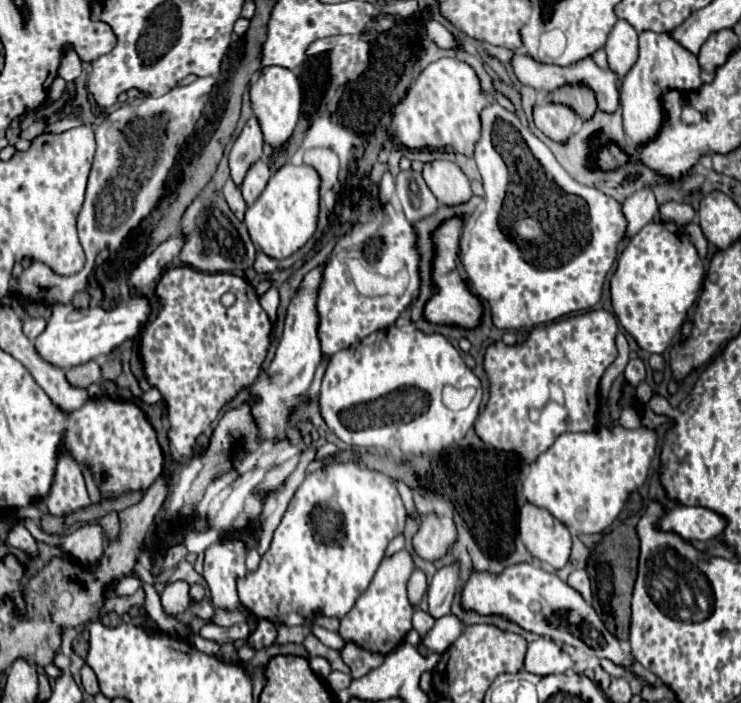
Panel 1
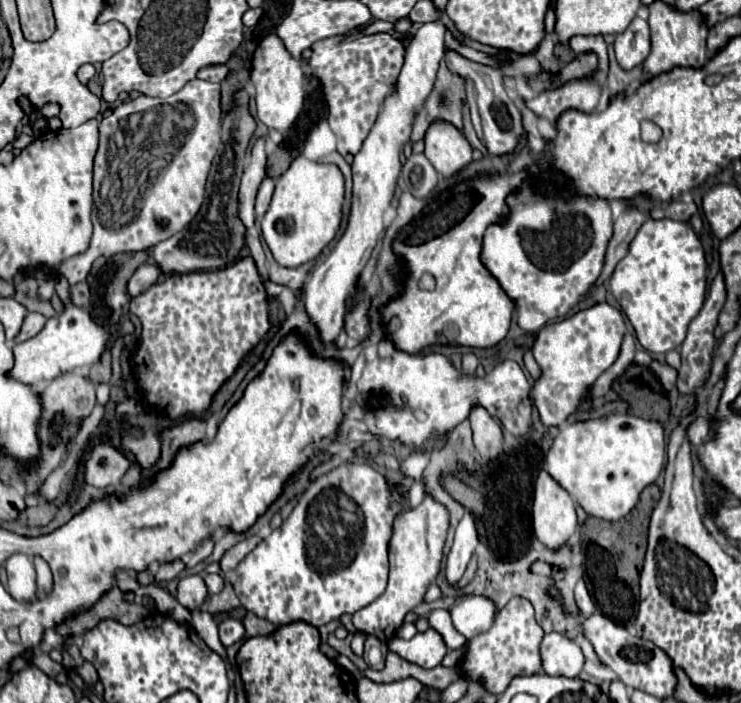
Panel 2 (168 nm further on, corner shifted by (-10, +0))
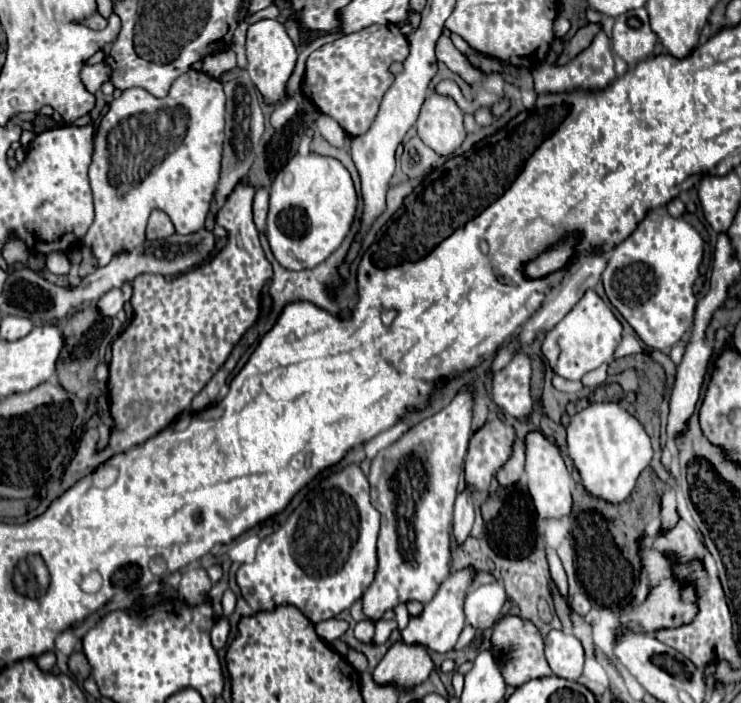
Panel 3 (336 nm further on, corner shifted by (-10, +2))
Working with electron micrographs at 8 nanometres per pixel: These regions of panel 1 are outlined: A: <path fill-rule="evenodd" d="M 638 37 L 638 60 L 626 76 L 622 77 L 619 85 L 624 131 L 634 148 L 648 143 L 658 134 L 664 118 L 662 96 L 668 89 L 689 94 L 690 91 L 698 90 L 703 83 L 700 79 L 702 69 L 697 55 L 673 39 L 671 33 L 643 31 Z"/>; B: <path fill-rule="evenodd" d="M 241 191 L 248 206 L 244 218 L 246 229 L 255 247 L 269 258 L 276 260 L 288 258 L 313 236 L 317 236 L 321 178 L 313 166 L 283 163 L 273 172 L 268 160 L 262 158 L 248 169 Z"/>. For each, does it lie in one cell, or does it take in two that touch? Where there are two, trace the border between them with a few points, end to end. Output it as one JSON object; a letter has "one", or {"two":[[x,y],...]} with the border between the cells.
{"A":"one","B":{"two":[[272,171],[259,196],[249,207]]}}

